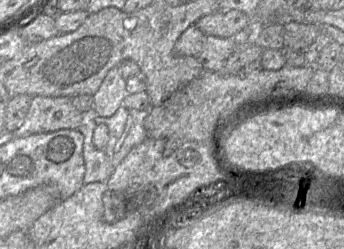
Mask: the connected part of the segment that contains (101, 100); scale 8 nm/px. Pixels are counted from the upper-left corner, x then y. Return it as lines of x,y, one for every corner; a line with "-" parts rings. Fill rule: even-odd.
113,67
93,95
92,113
101,117
112,116
127,95
126,80
121,75
120,68

